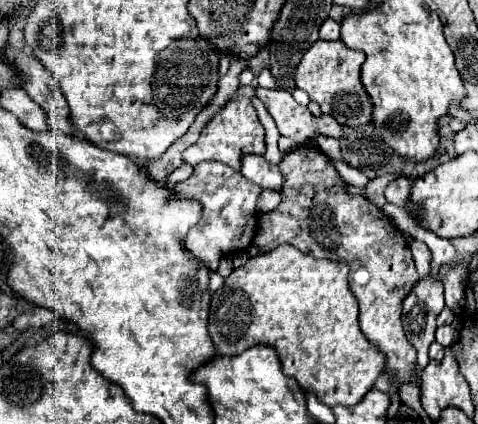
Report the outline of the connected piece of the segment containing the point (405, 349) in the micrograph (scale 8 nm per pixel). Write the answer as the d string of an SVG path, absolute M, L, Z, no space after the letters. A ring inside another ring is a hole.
M312 146L296 148L294 152L290 152L288 156L282 158L280 170L286 178L284 190L282 190L282 200L272 212L266 212L264 216L258 218L258 228L256 228L256 234L254 234L254 246L268 252L268 250L272 250L280 244L292 244L300 252L310 254L314 258L326 258L326 260L348 264L350 266L350 290L360 304L358 324L360 324L362 334L386 356L384 372L388 372L396 378L396 388L400 388L402 384L416 384L420 388L422 382L420 382L420 376L418 376L418 370L416 370L416 350L408 342L408 338L404 334L404 328L402 328L402 320L400 320L402 302L408 296L408 292L414 288L414 284L418 282L412 252L406 244L404 234L372 202L368 202L362 196L346 194L342 190L342 184L344 184L342 176L328 162L328 156L324 156L316 148L312 148ZM360 268L364 268L368 272L366 282L358 282L354 278L354 274Z

